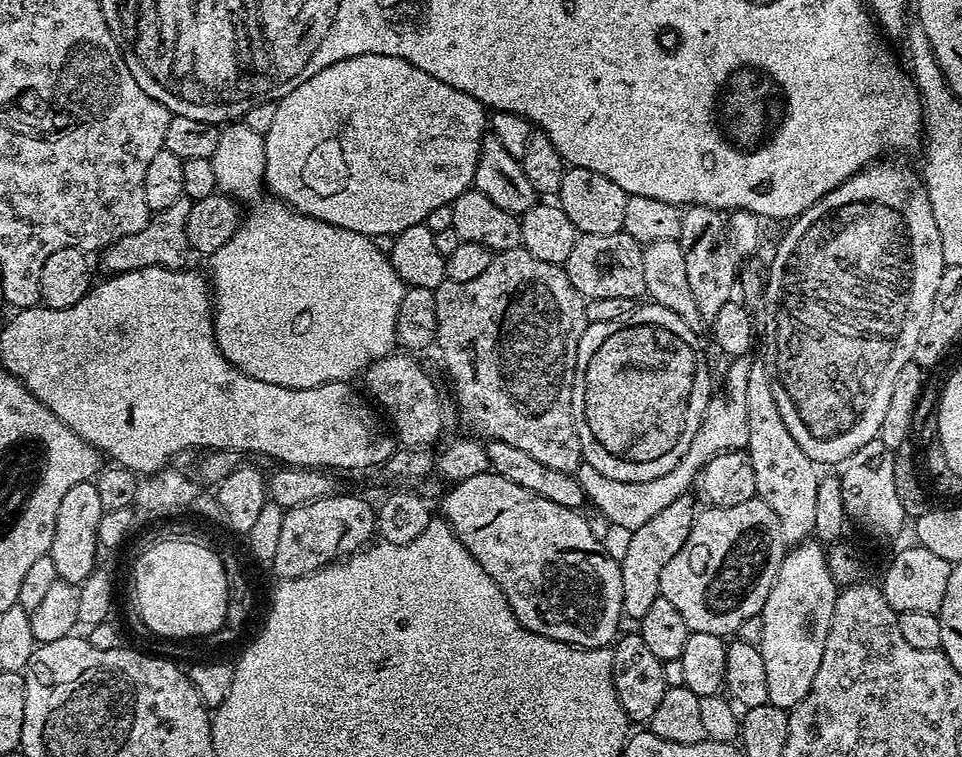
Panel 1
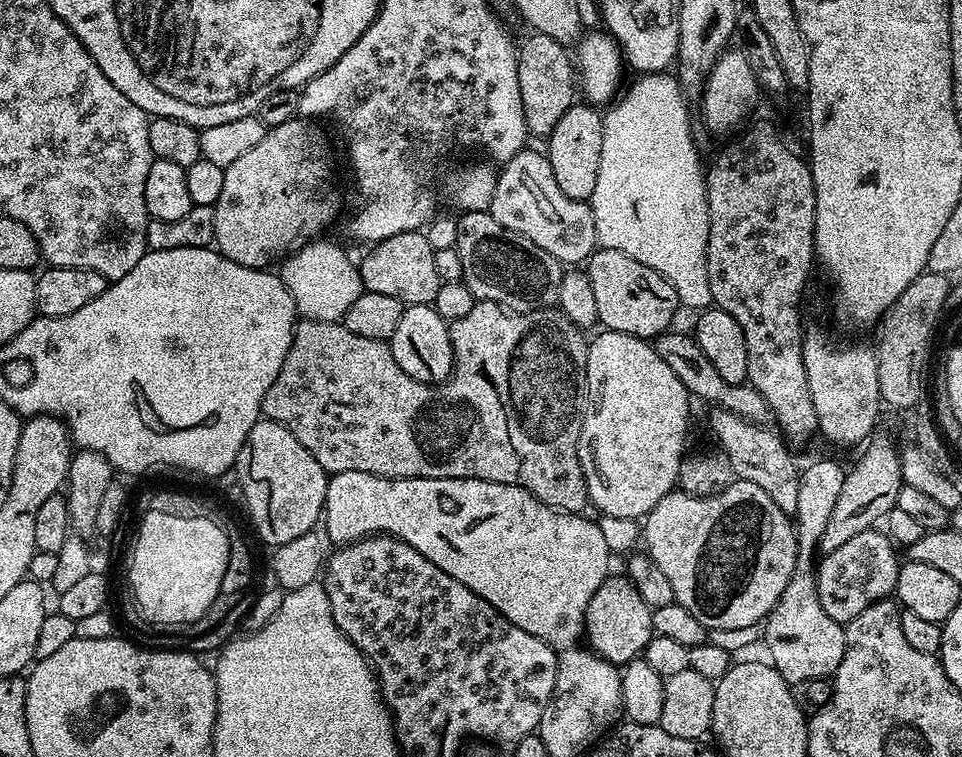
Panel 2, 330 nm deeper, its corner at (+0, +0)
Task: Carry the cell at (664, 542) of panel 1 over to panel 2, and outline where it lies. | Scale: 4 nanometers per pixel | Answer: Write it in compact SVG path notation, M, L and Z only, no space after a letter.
M609 574L602 582L602 586L594 590L590 606L586 606L583 639L587 647L603 660L609 660L617 666L629 664L630 661L637 659L645 646L652 641L653 611L651 606L642 602L642 594L638 594L634 582L628 579L627 575Z

